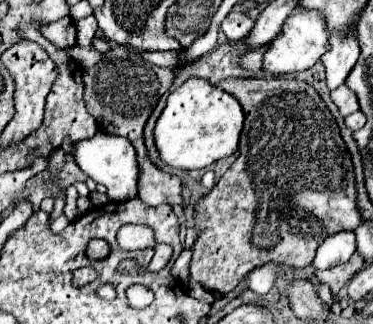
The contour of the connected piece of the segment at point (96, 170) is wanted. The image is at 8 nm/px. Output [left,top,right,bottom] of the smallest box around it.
[70,133,138,201]

